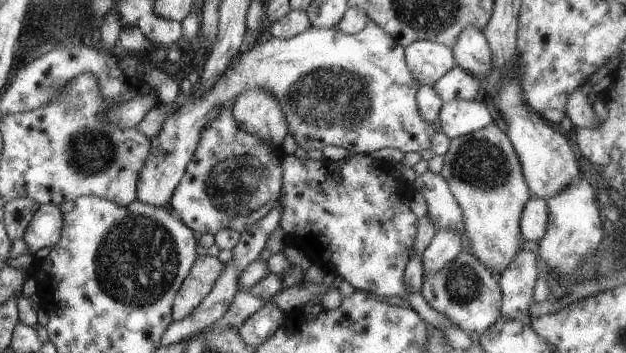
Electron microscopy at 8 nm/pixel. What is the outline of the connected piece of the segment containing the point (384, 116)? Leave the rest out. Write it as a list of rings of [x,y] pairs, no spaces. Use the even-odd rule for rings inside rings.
[[[370,19],[368,23],[355,34],[344,34],[336,28],[317,28],[314,26],[308,26],[302,33],[298,35],[294,35],[294,37],[288,39],[280,39],[280,38],[270,38],[264,43],[260,43],[260,45],[254,45],[252,49],[246,50],[244,53],[239,53],[238,59],[236,61],[228,62],[226,65],[226,69],[224,69],[224,73],[218,77],[218,81],[202,95],[202,97],[194,97],[194,95],[188,96],[184,99],[183,103],[180,106],[171,105],[172,111],[166,115],[166,119],[164,119],[164,123],[160,125],[160,131],[158,131],[158,135],[156,137],[152,137],[150,139],[150,151],[148,151],[148,157],[144,159],[144,165],[140,167],[140,171],[138,171],[138,181],[136,181],[136,191],[135,191],[135,199],[146,203],[148,205],[152,205],[154,207],[167,207],[168,200],[172,197],[172,193],[174,191],[174,187],[178,185],[178,181],[180,181],[180,177],[182,177],[184,173],[184,169],[190,158],[192,157],[192,153],[194,148],[198,145],[198,140],[200,139],[200,132],[202,131],[202,127],[206,127],[214,117],[216,117],[216,109],[218,107],[226,107],[226,109],[232,109],[232,105],[234,105],[234,101],[236,101],[236,97],[240,95],[240,93],[244,93],[246,89],[264,89],[264,91],[268,91],[268,93],[272,93],[274,97],[276,97],[276,101],[280,104],[280,109],[282,109],[282,113],[284,113],[284,117],[286,118],[287,123],[287,134],[290,137],[294,137],[294,141],[296,141],[296,145],[300,146],[304,151],[308,151],[308,149],[322,149],[326,147],[326,145],[336,145],[337,147],[342,147],[346,149],[349,154],[364,154],[371,153],[372,151],[378,151],[378,149],[397,149],[402,153],[408,152],[416,152],[418,153],[424,149],[430,149],[430,136],[438,131],[436,124],[426,123],[422,117],[420,117],[420,113],[418,113],[417,105],[415,103],[415,93],[418,91],[419,83],[412,79],[408,68],[406,67],[404,61],[404,48],[400,47],[390,37],[390,35],[386,35],[378,25],[374,25]]]

